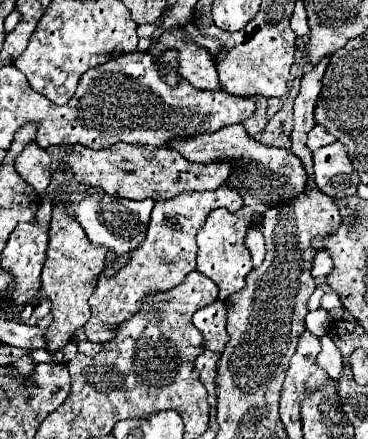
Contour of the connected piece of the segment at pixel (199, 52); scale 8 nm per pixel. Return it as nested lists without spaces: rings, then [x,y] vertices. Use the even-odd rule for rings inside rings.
[[[173,26],[171,30],[163,32],[155,44],[149,46],[149,54],[161,58],[167,50],[177,50],[177,72],[189,84],[201,90],[221,90],[221,82],[217,80],[215,60],[209,58],[209,52],[199,44],[189,40],[189,32],[185,26]]]

